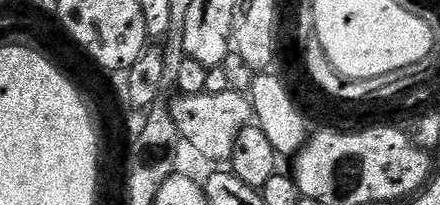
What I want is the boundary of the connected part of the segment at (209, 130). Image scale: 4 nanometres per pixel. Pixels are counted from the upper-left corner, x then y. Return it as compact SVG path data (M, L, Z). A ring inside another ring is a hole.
M229 89L209 94L180 94L171 100L171 112L183 145L201 154L208 162L227 163L234 152L238 132L253 121L252 103L247 93Z

